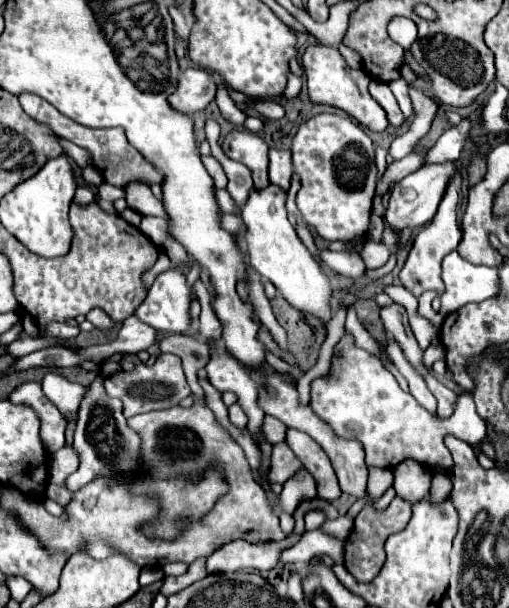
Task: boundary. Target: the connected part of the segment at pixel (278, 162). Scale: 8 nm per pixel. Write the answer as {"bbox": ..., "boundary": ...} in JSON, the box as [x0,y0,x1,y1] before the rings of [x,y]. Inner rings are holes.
{"bbox":[269,151,293,189],"boundary":[[[269,151],[269,181],[281,189],[289,189],[293,169],[291,169],[291,151]]]}

